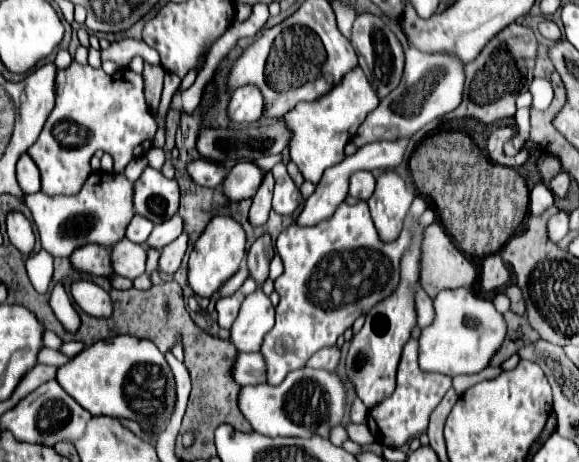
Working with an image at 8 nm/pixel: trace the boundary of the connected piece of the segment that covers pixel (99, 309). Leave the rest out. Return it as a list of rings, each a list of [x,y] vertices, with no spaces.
[[[75,280],[71,284],[71,296],[77,302],[77,306],[91,316],[107,318],[113,312],[109,294],[91,280]]]

